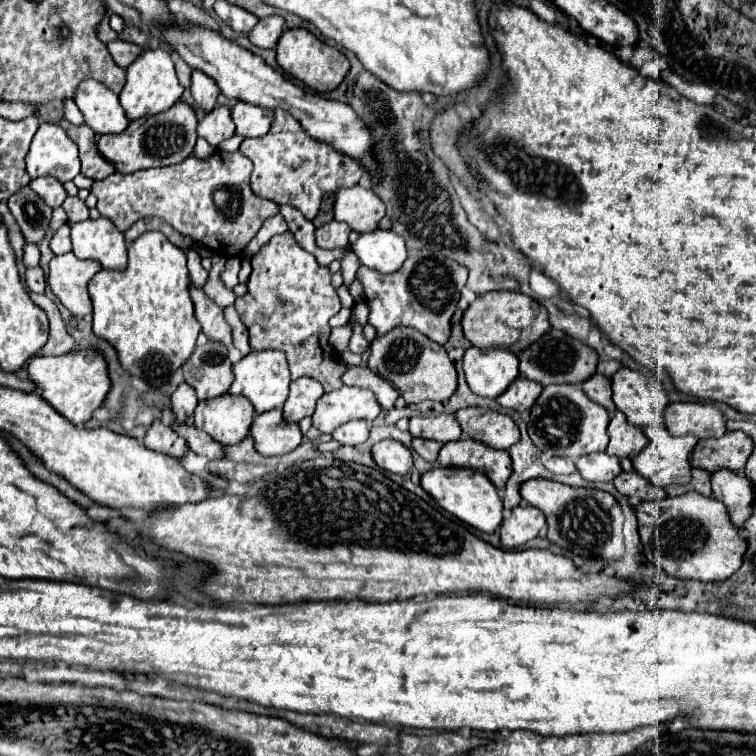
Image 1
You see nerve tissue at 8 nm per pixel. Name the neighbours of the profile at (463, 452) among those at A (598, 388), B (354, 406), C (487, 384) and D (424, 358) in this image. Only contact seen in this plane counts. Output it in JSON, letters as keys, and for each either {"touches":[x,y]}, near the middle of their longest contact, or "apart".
{"A":"apart","B":"apart","C":"apart","D":"apart"}

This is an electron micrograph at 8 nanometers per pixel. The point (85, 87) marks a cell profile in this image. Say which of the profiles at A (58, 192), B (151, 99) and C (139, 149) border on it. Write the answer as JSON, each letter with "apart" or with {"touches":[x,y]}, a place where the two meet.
{"A":"apart","B":{"touches":[123,108]},"C":{"touches":[118,132]}}

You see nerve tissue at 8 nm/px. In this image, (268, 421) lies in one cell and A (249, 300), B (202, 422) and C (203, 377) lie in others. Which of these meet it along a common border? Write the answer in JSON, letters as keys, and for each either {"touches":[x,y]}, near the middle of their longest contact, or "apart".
{"A":"apart","B":{"touches":[251,424]},"C":"apart"}

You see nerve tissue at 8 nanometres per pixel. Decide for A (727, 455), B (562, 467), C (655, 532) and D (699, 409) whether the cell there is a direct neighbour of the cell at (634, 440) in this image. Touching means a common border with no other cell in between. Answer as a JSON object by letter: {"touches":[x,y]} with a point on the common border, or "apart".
{"A":"apart","B":"apart","C":"apart","D":"apart"}

